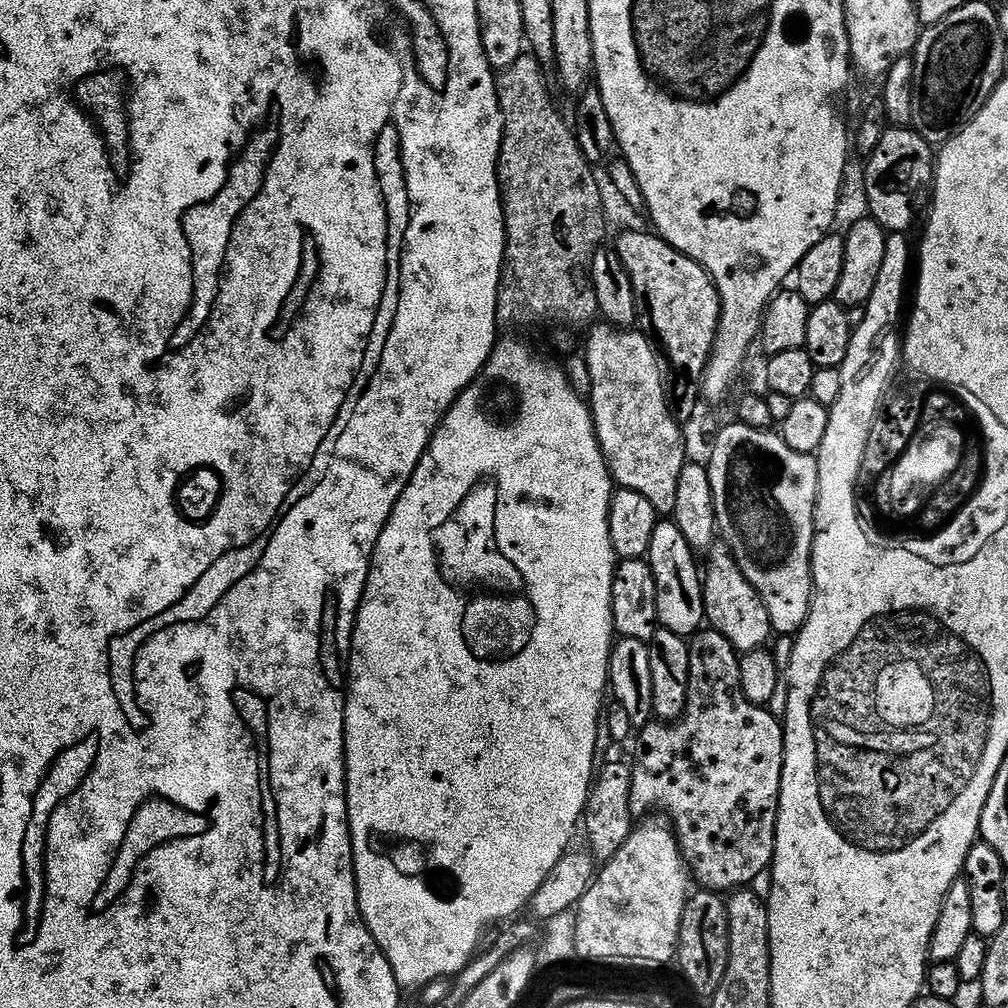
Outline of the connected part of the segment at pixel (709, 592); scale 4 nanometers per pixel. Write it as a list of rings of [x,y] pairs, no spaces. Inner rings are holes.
[[[723,542],[717,543],[717,545],[717,548],[708,556],[708,568],[706,564],[706,571],[702,576],[704,585],[704,615],[707,623],[715,631],[721,632],[736,647],[737,653],[759,652],[767,645],[764,643],[774,636],[771,616],[767,612],[767,606],[764,605],[762,597],[744,576],[741,561],[735,555],[732,557],[733,549]]]

